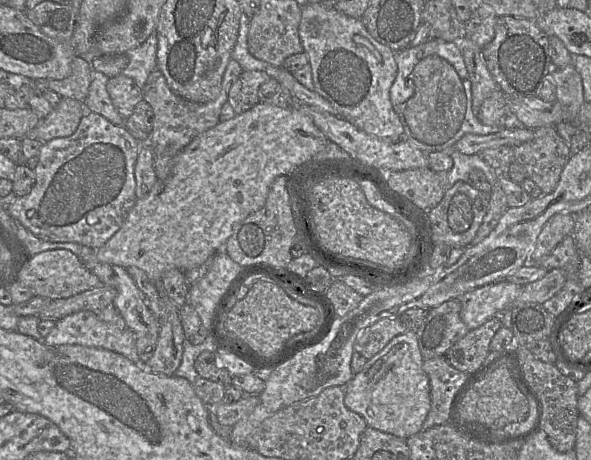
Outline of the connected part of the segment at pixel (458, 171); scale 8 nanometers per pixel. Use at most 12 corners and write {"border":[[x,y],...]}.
{"border":[[451,152],[453,166],[446,172],[447,188],[468,182],[474,169],[481,170],[491,186],[498,171],[480,154]]}

